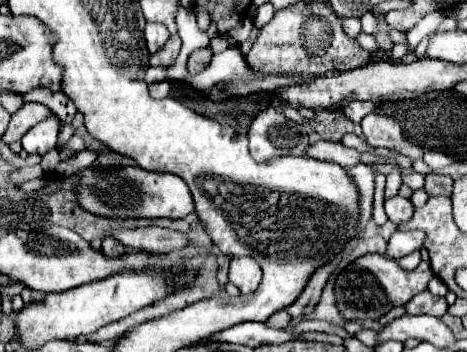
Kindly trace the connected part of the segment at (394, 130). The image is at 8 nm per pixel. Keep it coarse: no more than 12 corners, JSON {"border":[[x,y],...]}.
{"border":[[366,115],[360,125],[370,147],[410,159],[422,149],[402,137],[392,117]]}

